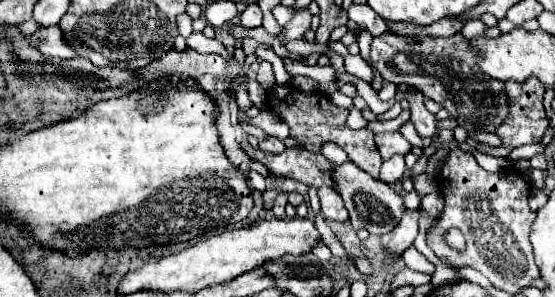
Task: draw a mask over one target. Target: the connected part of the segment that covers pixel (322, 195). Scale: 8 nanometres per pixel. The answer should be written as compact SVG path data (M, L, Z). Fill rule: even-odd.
M323 186L323 188L317 188L317 194L319 194L319 202L321 202L321 212L325 214L325 218L337 220L337 222L349 220L349 214L347 214L347 208L343 206L341 194L335 188Z

